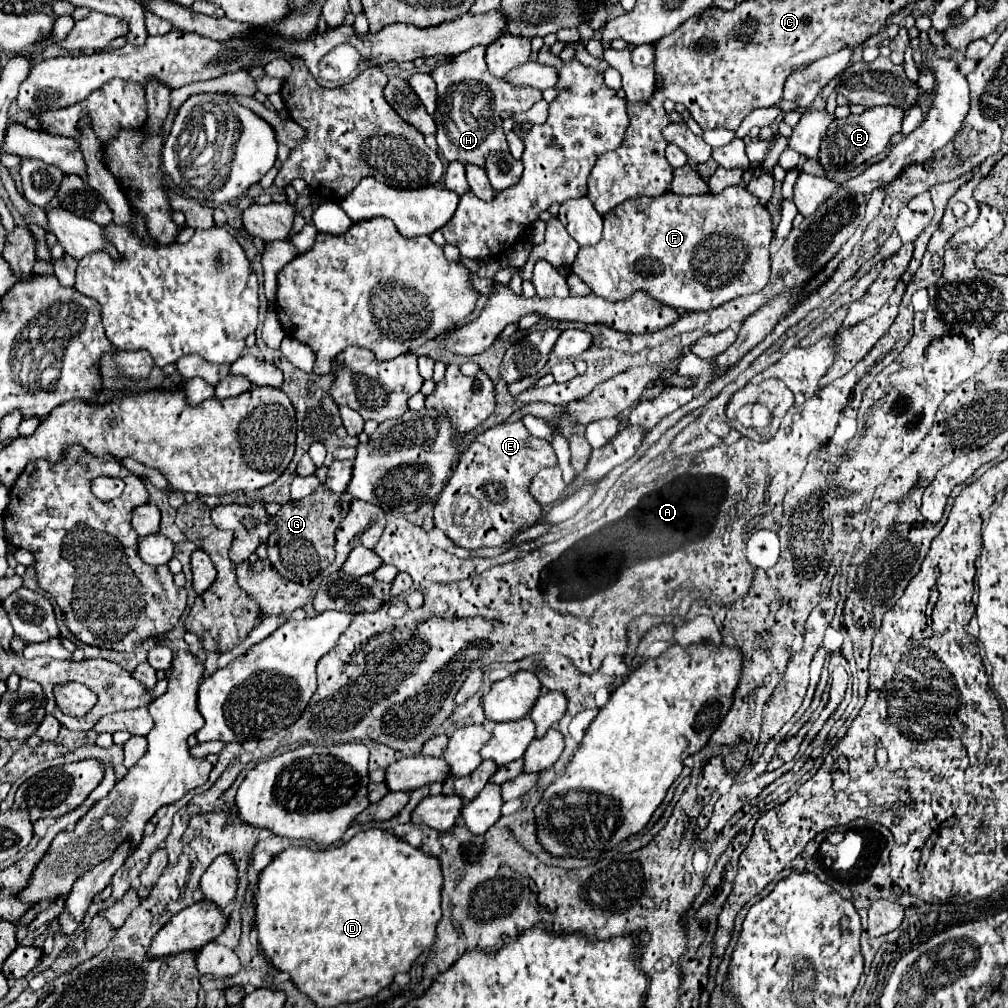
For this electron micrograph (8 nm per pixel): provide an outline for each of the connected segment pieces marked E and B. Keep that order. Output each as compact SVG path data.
M523 422L515 424L497 424L485 432L481 432L471 446L459 456L459 462L453 470L453 476L449 478L447 486L443 488L437 504L435 504L435 526L441 528L457 546L467 550L477 550L483 546L503 546L509 542L519 530L537 524L543 518L543 508L539 502L533 500L533 496L527 492L529 482L533 476L547 466L557 464L557 454L551 446L551 442L537 438L529 434Z
M877 106L877 108L865 110L859 116L849 114L843 120L835 118L833 124L829 124L829 132L825 132L825 136L821 140L819 164L825 170L833 170L833 172L851 170L855 166L861 166L863 162L881 154L887 148L891 136L901 130L901 120L903 120L903 110L899 110L895 106Z

